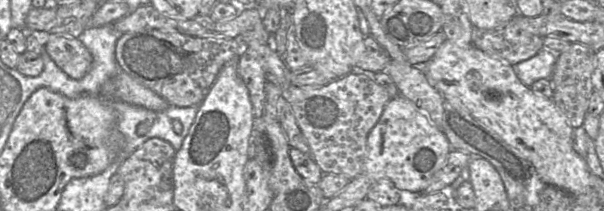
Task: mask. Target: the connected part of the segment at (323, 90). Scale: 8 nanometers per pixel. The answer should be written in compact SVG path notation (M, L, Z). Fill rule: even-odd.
M259 21L236 40L244 45L258 40L265 46L263 69L266 80L281 89L281 97L291 106L296 123L309 146L310 155L323 174L340 174L350 180L359 176L363 171L367 136L391 99L388 93L373 81L370 75L372 73L359 71L352 71L322 87L294 86L290 81L292 71L288 69L283 58L269 47L269 35L262 21Z

